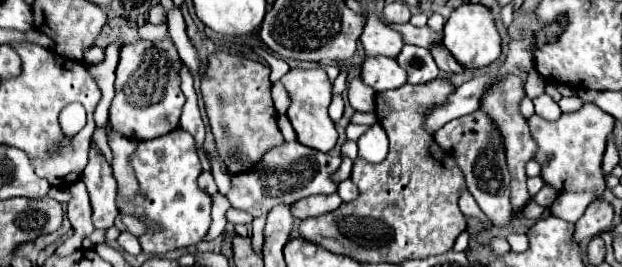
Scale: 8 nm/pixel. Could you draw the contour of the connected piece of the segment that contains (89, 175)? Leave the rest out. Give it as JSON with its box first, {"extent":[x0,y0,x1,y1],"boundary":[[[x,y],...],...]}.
{"extent":[81,150,119,228],"boundary":[[[91,150],[89,152],[89,164],[83,170],[81,182],[87,186],[89,198],[91,198],[91,208],[93,208],[93,226],[95,228],[111,228],[115,216],[119,214],[117,208],[117,198],[115,198],[115,178],[113,170],[103,158],[103,154]]]}

